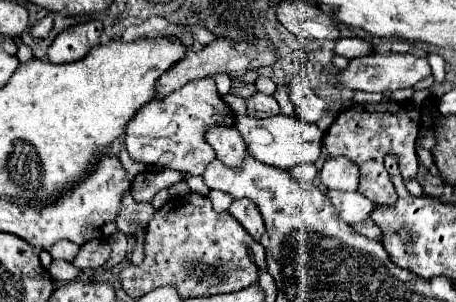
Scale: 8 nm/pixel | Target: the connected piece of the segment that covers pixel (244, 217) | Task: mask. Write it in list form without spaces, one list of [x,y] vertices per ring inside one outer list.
[[[247,198],[233,200],[233,204],[229,206],[229,214],[235,216],[255,240],[261,240],[261,236],[265,232],[265,224],[263,224],[259,208],[251,200],[247,200]]]

